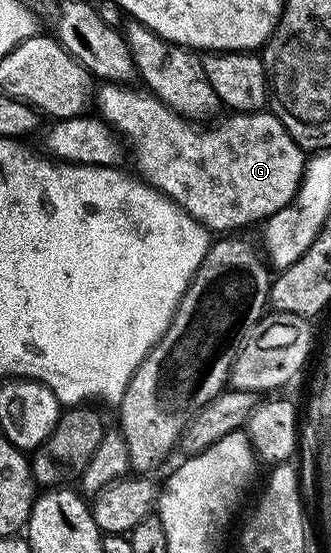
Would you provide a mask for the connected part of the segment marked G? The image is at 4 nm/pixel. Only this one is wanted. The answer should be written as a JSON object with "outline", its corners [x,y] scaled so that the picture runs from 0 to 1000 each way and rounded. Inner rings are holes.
{"outline":[[[332,148],[308,150],[302,157],[287,166],[290,201],[344,239],[372,248],[387,273],[390,268],[402,273],[423,324],[459,333],[495,354],[514,354],[538,373],[559,378],[562,387],[628,412],[634,421],[704,423],[713,412],[740,412],[773,398],[798,401],[846,376],[867,374],[909,342],[927,295],[924,277],[885,255],[879,242],[867,242],[855,221],[843,221],[822,201],[704,203],[683,217],[659,215],[628,228],[610,228],[523,203],[435,157],[390,159],[402,156]]]}

